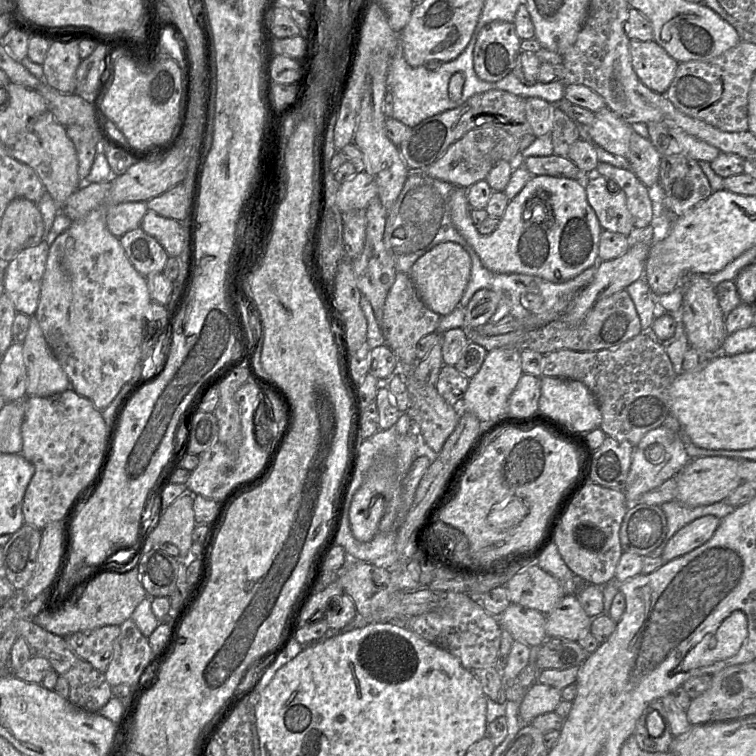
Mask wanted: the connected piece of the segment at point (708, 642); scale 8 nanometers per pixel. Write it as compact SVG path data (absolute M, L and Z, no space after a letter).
M734 611L714 633L709 633L688 652L683 668L691 669L710 665L738 653L748 636L748 621L745 613Z

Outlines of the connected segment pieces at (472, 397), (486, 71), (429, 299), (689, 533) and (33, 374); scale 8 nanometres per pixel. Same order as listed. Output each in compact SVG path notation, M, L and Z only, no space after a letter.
M501 347L489 351L478 373L469 379L468 388L460 403L461 413L472 413L482 424L507 414L508 400L523 374L519 350Z
M493 21L478 35L473 50L474 70L483 81L500 81L512 72L521 51L514 23Z
M441 242L419 257L412 265L409 276L421 301L432 311L445 316L460 303L471 274L471 258L455 242Z
M713 515L700 517L687 524L670 539L661 557L669 562L705 544L712 538L720 525L720 519Z
M35 316L22 342L27 370L27 397L48 397L71 388L68 376L52 354Z

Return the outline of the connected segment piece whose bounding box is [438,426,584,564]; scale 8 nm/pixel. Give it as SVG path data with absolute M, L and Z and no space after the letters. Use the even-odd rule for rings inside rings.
M512 426L502 427L485 440L481 454L463 475L457 496L439 512L438 521L464 533L470 543L472 555L481 564L488 564L493 559L512 551L530 549L545 532L550 518L568 488L579 477L583 452L581 443L565 440L547 426L537 426L531 430ZM507 497L523 499L529 512L515 527L498 529L489 524L487 517L492 507Z

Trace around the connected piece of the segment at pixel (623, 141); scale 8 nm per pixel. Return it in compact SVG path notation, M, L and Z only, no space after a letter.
M608 108L595 113L594 121L587 127L587 139L595 146L621 158L628 158L631 124L625 122Z

